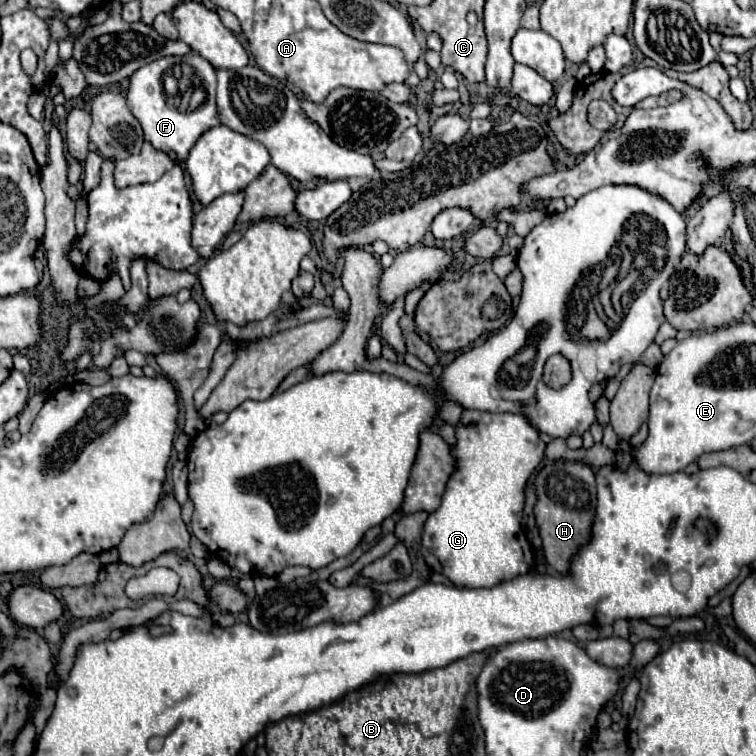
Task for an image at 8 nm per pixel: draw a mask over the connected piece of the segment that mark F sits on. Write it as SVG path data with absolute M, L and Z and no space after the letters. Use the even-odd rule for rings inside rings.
M185 55L185 57L163 57L159 61L153 61L141 69L137 69L131 77L129 77L129 89L127 89L127 105L131 109L131 113L137 117L137 121L141 123L143 131L145 131L145 139L161 151L167 151L169 155L175 155L175 159L181 163L187 159L189 149L195 145L195 141L199 139L199 135L203 131L207 131L209 127L219 125L215 113L217 113L217 105L215 105L215 87L217 87L217 79L215 79L215 69L211 63L207 63L203 57L199 55ZM175 63L185 63L195 71L195 77L199 81L199 85L203 87L203 101L191 109L191 111L181 111L177 107L171 107L165 99L163 93L163 85L161 85L161 75L165 73L165 69L169 69Z

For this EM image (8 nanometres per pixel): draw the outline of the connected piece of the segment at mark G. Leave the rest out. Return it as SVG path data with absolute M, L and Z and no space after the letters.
M463 409L459 423L455 425L455 439L457 443L451 445L451 455L455 459L455 469L447 481L445 487L445 495L443 501L439 505L439 509L435 513L429 513L429 519L425 523L425 531L423 531L423 545L421 545L421 553L425 557L425 563L429 565L429 569L433 573L443 573L445 577L451 579L451 583L459 585L459 587L495 587L503 581L511 581L519 575L527 575L529 571L533 571L535 567L535 557L533 557L533 549L521 529L521 519L523 519L523 505L525 505L525 485L531 477L531 473L537 469L537 465L541 463L543 455L545 455L545 443L539 439L539 431L531 425L531 421L527 419L527 415L523 413L481 413L481 411L473 411L473 409Z

